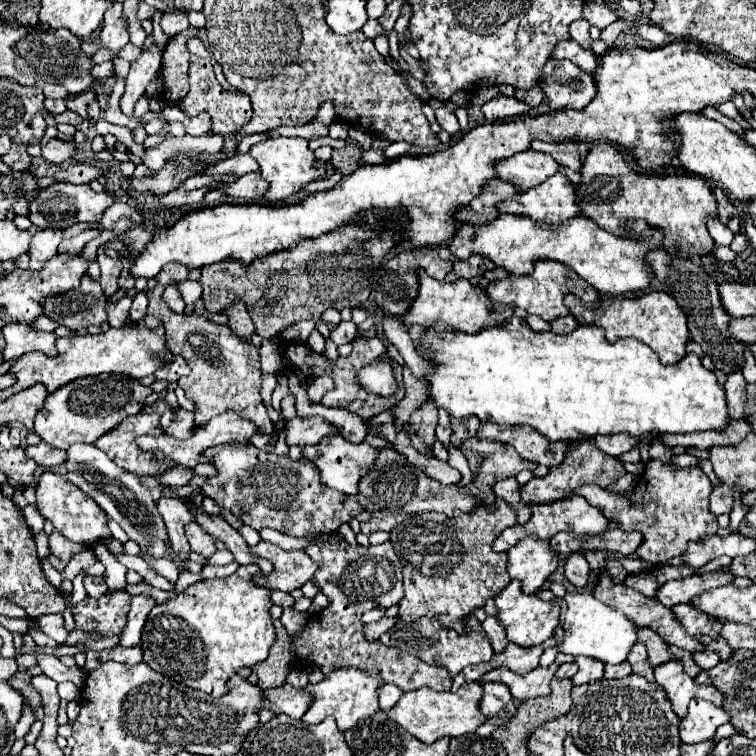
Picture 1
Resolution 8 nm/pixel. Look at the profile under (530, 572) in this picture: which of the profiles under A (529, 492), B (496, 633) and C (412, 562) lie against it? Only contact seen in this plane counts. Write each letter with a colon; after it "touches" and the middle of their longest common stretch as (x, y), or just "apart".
A: apart
B: apart
C: touches (506, 566)

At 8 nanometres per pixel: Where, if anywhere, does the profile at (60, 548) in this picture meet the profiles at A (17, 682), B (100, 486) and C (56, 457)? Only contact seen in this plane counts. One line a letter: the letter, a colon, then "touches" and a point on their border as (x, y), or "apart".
A: apart
B: apart
C: apart

